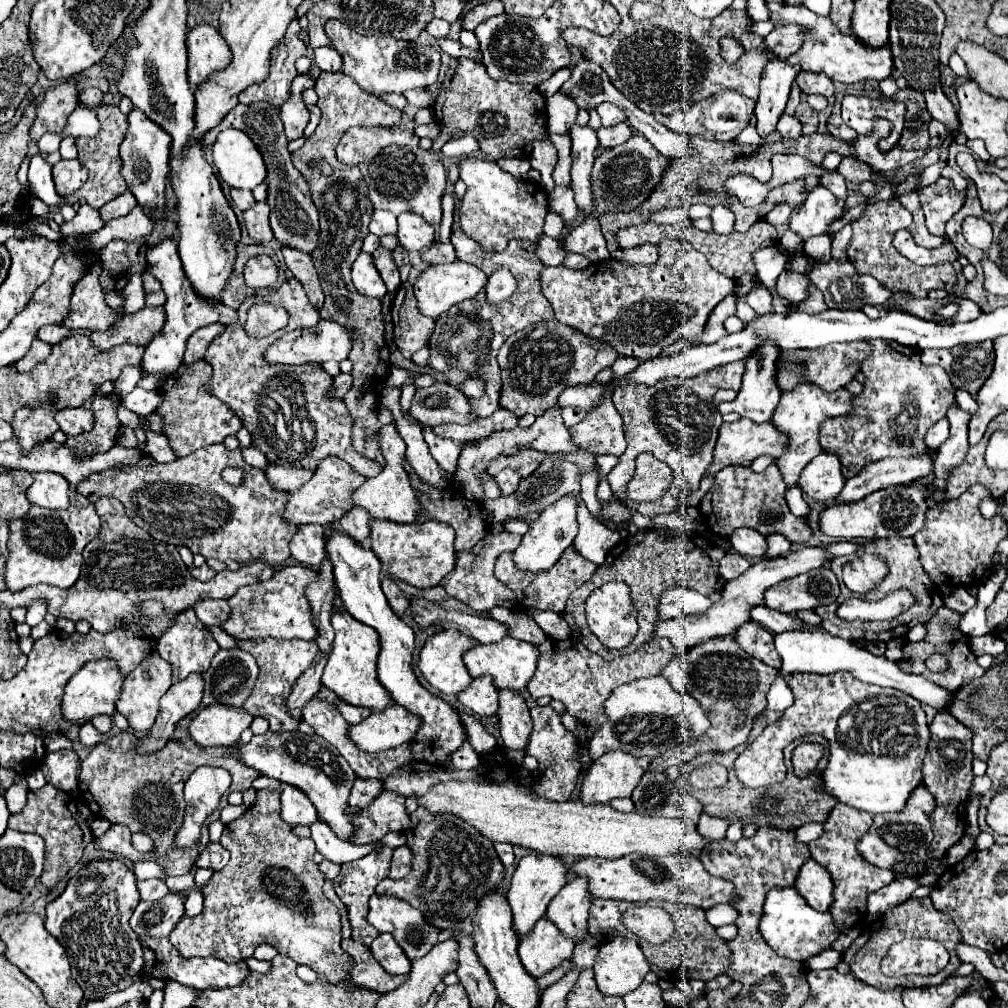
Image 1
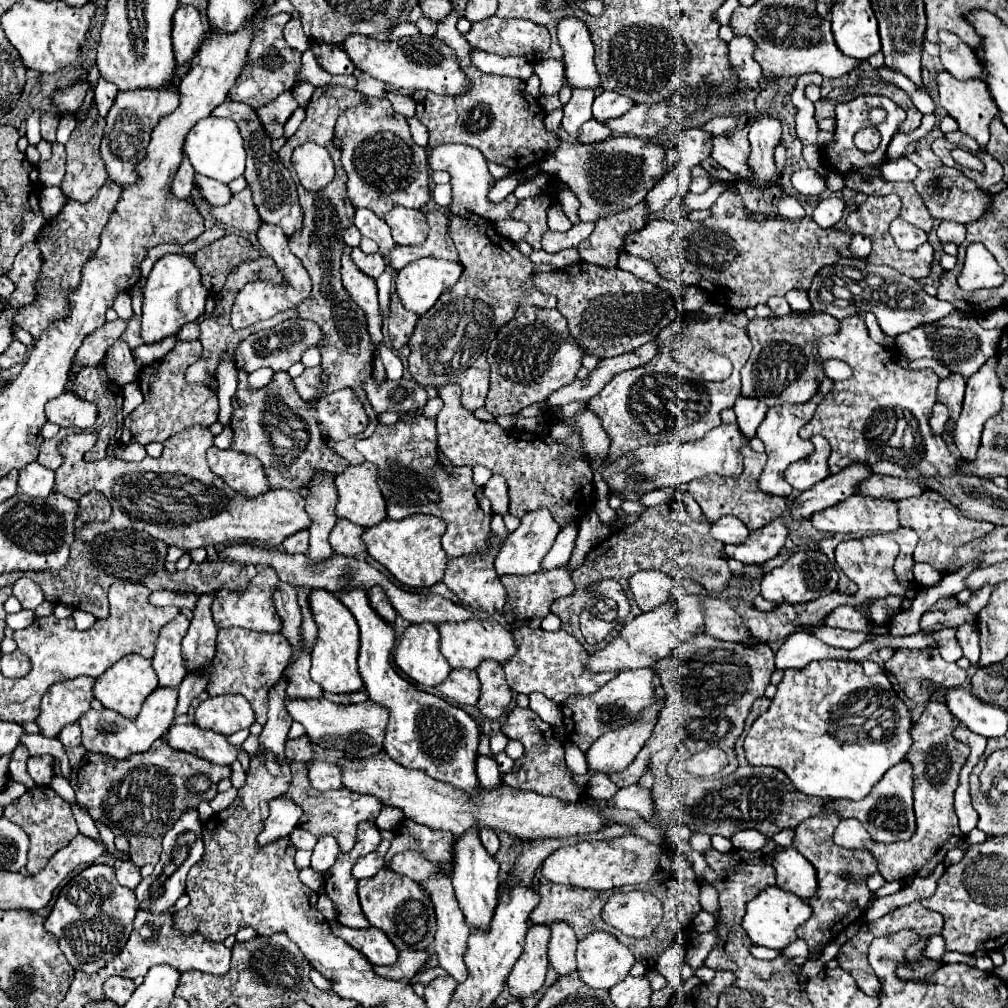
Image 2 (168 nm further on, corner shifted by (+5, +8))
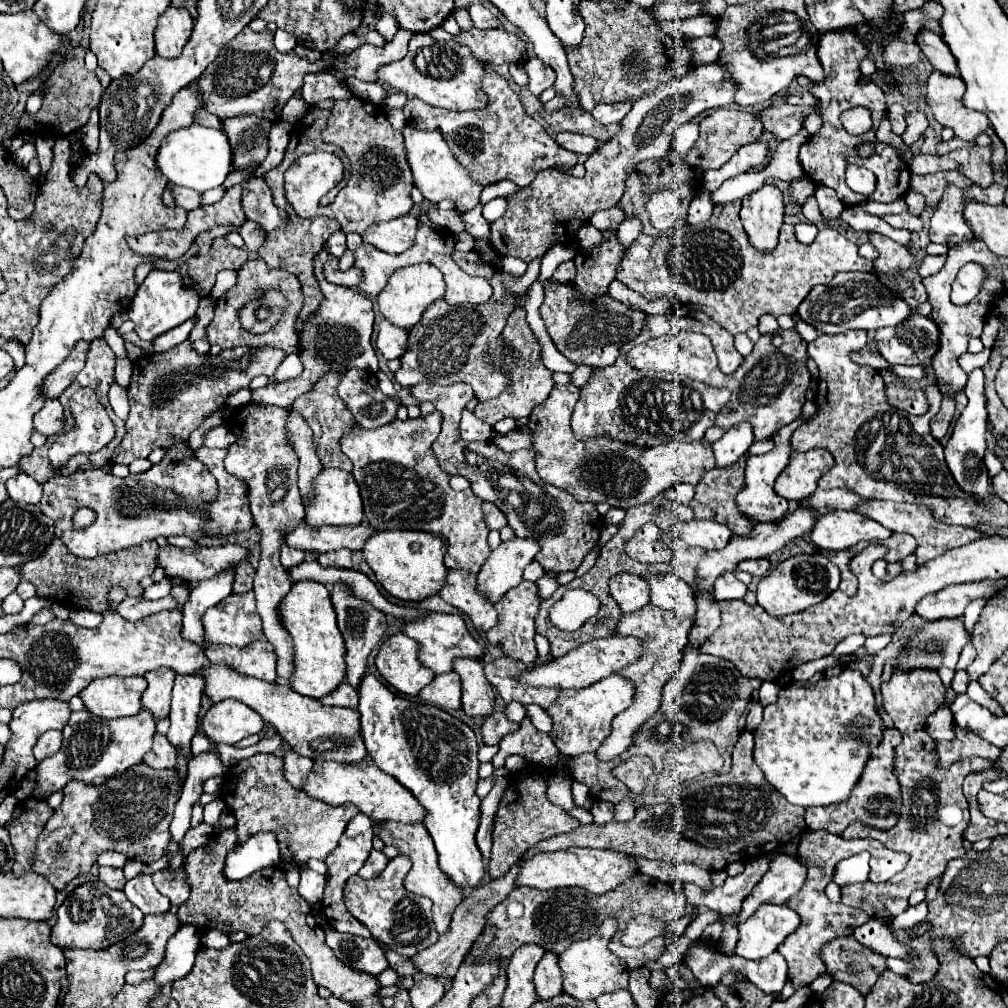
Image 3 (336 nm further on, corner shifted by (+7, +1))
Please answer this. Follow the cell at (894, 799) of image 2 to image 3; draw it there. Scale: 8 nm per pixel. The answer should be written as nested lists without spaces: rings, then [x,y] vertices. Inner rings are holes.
[[[887,729],[877,749],[873,749],[873,755],[865,767],[865,775],[861,775],[861,783],[857,783],[849,801],[839,805],[829,805],[829,807],[807,807],[807,813],[805,813],[807,827],[825,829],[837,835],[841,835],[847,829],[847,825],[851,825],[853,821],[861,821],[867,827],[875,827],[879,831],[893,829],[893,825],[899,823],[901,805],[903,805],[901,785],[895,775],[895,745],[899,743],[901,743],[901,733],[897,729]]]

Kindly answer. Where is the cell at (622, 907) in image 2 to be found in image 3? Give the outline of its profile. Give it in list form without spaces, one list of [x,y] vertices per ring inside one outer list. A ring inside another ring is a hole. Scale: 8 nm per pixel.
[[[609,915],[589,939],[573,943],[567,951],[559,955],[559,967],[565,975],[565,981],[563,981],[565,993],[573,995],[579,1001],[585,1001],[585,999],[597,999],[601,993],[627,989],[629,973],[625,965],[619,961],[619,957],[615,957],[607,946],[615,933],[617,933],[617,915]]]

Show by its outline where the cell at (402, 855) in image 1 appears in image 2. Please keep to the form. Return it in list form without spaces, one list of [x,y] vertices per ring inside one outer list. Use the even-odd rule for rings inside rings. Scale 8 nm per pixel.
[[[381,840],[379,848],[377,848],[375,852],[371,852],[371,854],[367,854],[367,856],[363,856],[363,858],[359,858],[359,860],[355,862],[355,866],[353,866],[353,876],[355,876],[357,880],[375,876],[375,874],[385,866],[385,860],[383,860],[383,858],[385,858],[387,850],[389,850],[389,840]]]

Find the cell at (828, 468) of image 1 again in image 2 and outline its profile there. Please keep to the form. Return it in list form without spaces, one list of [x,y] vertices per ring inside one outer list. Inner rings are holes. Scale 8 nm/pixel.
[[[815,434],[811,436],[811,442],[815,446],[813,454],[809,454],[807,458],[791,464],[787,468],[787,472],[783,474],[785,480],[795,488],[795,490],[807,490],[811,488],[813,484],[817,484],[819,480],[825,480],[829,476],[829,470],[827,470],[827,458],[829,458],[829,444],[823,436]]]

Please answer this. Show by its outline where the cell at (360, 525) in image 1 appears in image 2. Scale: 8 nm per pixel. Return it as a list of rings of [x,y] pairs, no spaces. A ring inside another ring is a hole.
[[[341,518],[341,520],[337,520],[335,528],[329,534],[329,544],[335,550],[335,554],[357,556],[359,552],[365,552],[365,544],[361,540],[361,534],[363,534],[363,528]]]

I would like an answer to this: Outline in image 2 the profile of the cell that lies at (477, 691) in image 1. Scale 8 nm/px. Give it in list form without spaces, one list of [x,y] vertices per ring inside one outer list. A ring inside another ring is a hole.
[[[453,670],[447,680],[435,688],[441,696],[447,696],[457,704],[475,706],[479,700],[479,678],[475,670]]]

